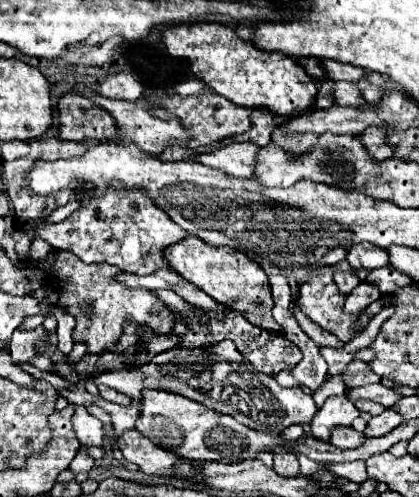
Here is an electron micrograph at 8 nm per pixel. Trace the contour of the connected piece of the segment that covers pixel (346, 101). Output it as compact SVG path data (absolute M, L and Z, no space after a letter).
M336 81L334 97L336 97L334 103L344 105L344 107L366 107L368 105L362 93L354 87L354 83L346 83L346 81Z

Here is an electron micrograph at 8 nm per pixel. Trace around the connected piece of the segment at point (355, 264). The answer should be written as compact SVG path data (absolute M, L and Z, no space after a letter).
M360 243L360 247L352 247L348 253L348 263L352 269L378 269L378 267L388 267L388 253L380 251L380 247L372 243Z

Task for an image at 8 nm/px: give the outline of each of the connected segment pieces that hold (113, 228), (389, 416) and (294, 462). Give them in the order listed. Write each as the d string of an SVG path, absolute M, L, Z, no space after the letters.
M132 191L132 195L128 195L128 199L116 199L116 195L104 195L104 199L92 199L90 203L82 205L80 211L72 213L68 219L64 219L60 223L40 221L32 229L28 231L32 237L40 237L40 239L48 241L54 249L68 249L76 257L80 257L84 263L106 261L106 263L116 265L122 271L128 271L134 275L150 275L158 269L170 269L170 265L164 257L164 249L182 241L184 237L188 237L188 231L178 227L160 207L156 207L152 203L152 199L148 199L148 195L144 195L144 191Z
M386 409L382 415L376 415L368 421L364 435L366 437L382 437L382 435L390 433L392 429L396 429L400 423L402 423L402 417L394 409Z
M292 451L276 453L276 455L274 455L274 471L276 471L278 475L296 477L298 471L300 471L300 465L298 465L298 457L296 457L296 453L292 453Z

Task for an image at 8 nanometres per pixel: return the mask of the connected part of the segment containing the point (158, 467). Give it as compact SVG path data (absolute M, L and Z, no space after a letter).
M128 429L114 441L116 441L118 449L122 451L124 459L136 463L146 475L174 477L172 467L174 467L178 455L172 455L172 451L164 451L164 449L156 447L138 429Z

